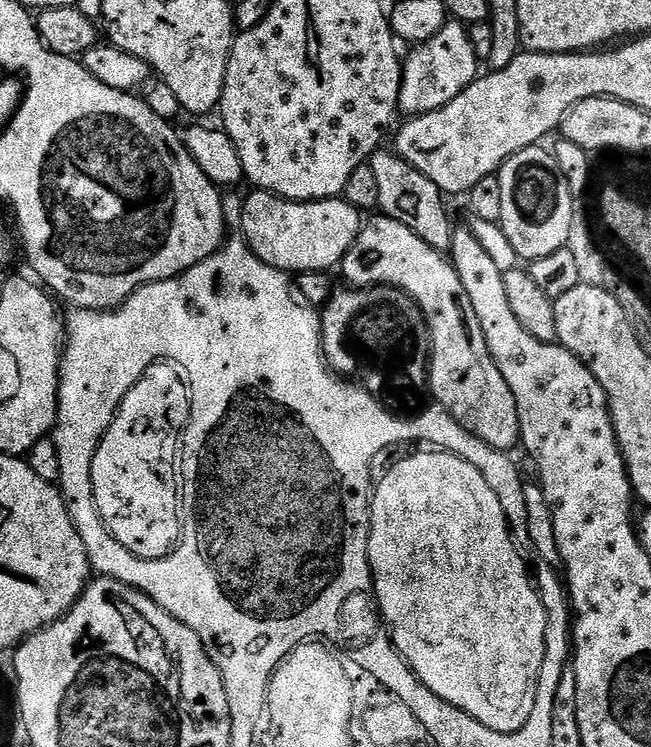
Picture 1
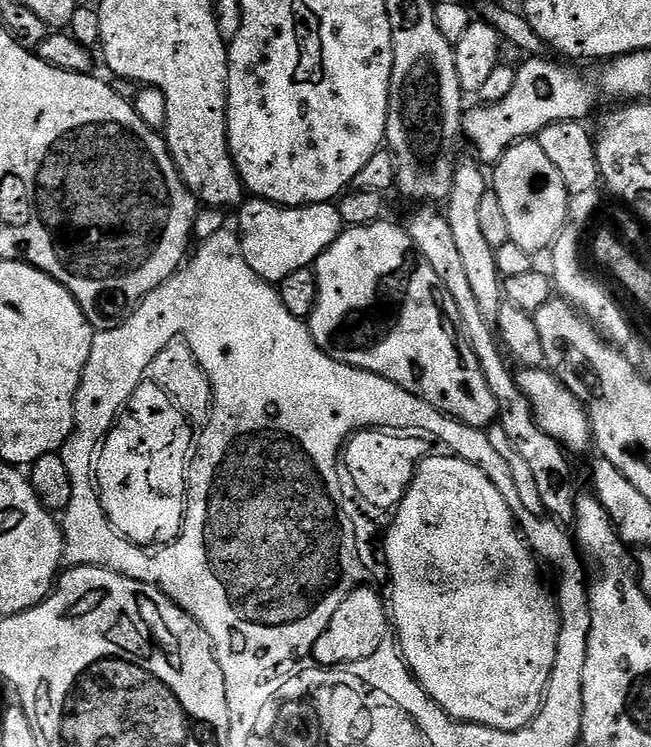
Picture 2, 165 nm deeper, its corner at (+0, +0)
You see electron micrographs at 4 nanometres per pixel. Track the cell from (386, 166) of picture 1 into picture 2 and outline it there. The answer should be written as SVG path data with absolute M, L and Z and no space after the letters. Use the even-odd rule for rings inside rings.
M420 206L406 223L408 237L430 266L434 266L434 274L442 278L442 286L454 298L454 306L458 306L458 324L464 333L470 350L474 350L474 358L478 358L478 366L482 366L482 374L486 378L486 386L490 386L490 394L494 394L494 402L498 402L498 422L502 430L514 442L514 450L522 454L522 458L530 465L534 483L538 486L538 495L542 498L544 512L557 521L571 521L576 508L577 493L572 490L572 468L568 465L569 453L561 448L560 443L550 434L546 434L538 426L532 416L532 407L524 391L518 386L513 365L506 359L502 345L494 331L493 325L482 318L482 309L470 287L462 257L458 254L458 246L454 243L454 234L450 231L450 222L443 211L435 212L435 207Z

